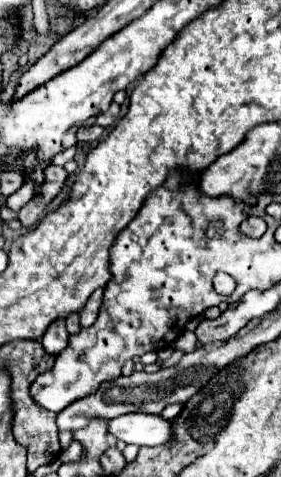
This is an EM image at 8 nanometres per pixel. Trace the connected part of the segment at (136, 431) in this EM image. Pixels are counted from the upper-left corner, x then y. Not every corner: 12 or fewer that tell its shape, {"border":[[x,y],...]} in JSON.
{"border":[[124,414],[108,432],[136,446],[170,440],[170,424],[152,414]]}

